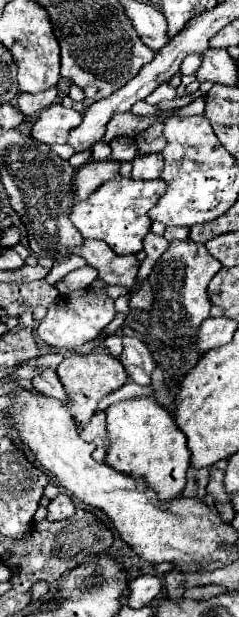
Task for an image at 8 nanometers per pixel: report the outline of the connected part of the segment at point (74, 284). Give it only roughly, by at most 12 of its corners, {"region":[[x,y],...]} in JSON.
{"region":[[91,266],[69,272],[55,288],[61,296],[89,288],[97,278]]}

